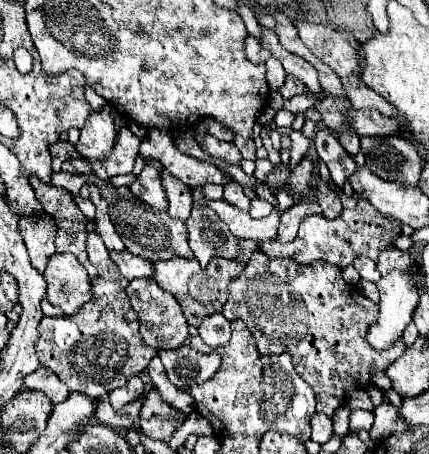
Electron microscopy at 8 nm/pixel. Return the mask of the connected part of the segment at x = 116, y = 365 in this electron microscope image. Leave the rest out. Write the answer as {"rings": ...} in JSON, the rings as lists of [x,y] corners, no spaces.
{"rings":[[[97,232],[87,234],[87,254],[99,270],[99,278],[93,280],[93,300],[87,302],[75,316],[43,316],[35,350],[41,366],[55,372],[71,392],[101,398],[125,384],[129,376],[141,374],[157,352],[141,340],[137,314],[133,312],[125,292],[129,282],[113,264]]]}

